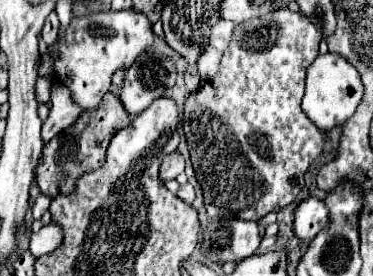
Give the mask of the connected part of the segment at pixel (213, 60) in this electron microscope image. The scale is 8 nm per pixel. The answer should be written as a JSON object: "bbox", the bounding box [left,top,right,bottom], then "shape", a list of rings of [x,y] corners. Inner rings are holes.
{"bbox":[198,47,220,81],"shape":[[[210,47],[210,49],[204,49],[206,53],[200,57],[198,61],[198,73],[204,81],[212,81],[216,75],[218,75],[218,67],[220,67],[220,53]]]}

